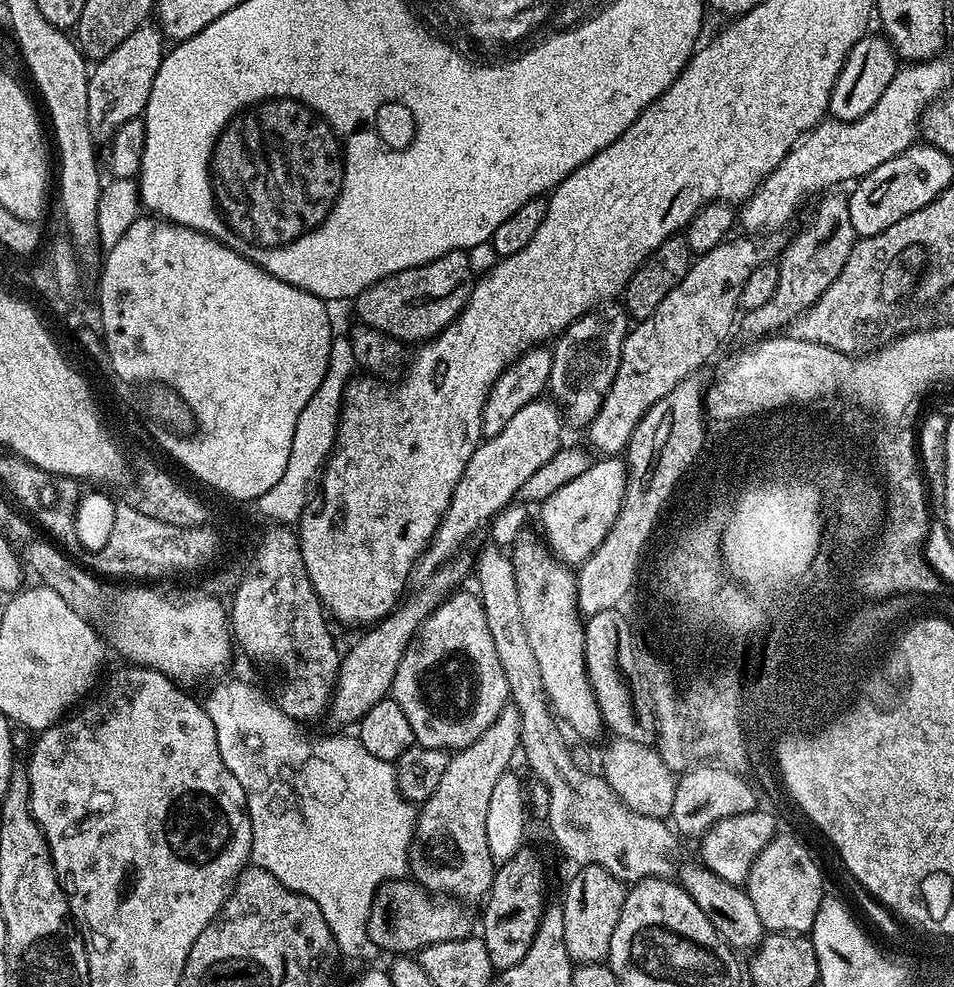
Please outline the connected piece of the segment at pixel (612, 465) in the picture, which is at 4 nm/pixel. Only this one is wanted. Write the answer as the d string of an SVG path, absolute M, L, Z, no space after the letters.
M600 458L593 462L585 472L578 474L574 482L566 482L562 490L554 490L554 494L550 494L539 505L540 524L544 527L542 536L548 545L548 551L557 560L569 566L579 566L586 558L590 558L590 554L594 554L594 550L598 550L598 546L606 538L610 526L614 526L614 518L618 518L618 510L624 501L627 481L628 469L623 459Z

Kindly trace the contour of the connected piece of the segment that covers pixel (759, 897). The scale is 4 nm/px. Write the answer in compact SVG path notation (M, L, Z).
M783 834L773 836L762 854L758 854L746 881L746 891L762 926L769 933L811 933L814 914L818 914L818 906L826 895L824 876L807 846Z

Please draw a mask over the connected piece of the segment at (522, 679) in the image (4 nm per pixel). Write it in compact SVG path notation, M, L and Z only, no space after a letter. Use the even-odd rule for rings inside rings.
M487 547L474 560L475 587L486 610L486 623L490 625L490 635L494 638L494 650L498 650L498 662L502 662L502 670L506 674L508 695L522 718L522 756L528 759L535 779L544 784L550 794L546 827L552 831L561 854L573 860L576 866L602 866L602 870L610 870L614 878L625 882L649 880L651 876L671 877L677 833L664 820L643 817L628 809L602 775L573 763L570 747L560 737L561 725L544 692L538 658L534 658L534 649L530 647L526 629L522 627L512 557L503 547Z

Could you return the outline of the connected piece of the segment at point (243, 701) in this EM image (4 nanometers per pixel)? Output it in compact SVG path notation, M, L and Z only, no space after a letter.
M224 680L216 684L208 692L208 697L203 697L204 709L210 714L210 722L214 722L218 734L218 750L222 754L222 762L242 782L242 790L246 794L248 813L252 823L252 855L251 863L255 867L266 870L282 882L290 890L302 894L314 901L318 910L322 910L322 918L326 918L326 926L336 939L336 947L339 955L364 956L368 951L373 951L374 945L368 938L368 919L376 892L388 880L398 880L409 875L408 851L412 849L412 835L416 833L416 818L418 815L417 805L408 800L398 790L396 781L396 770L391 760L374 758L366 746L355 736L307 736L301 725L294 718L290 718L271 699L268 700L256 688L251 688L244 680Z

